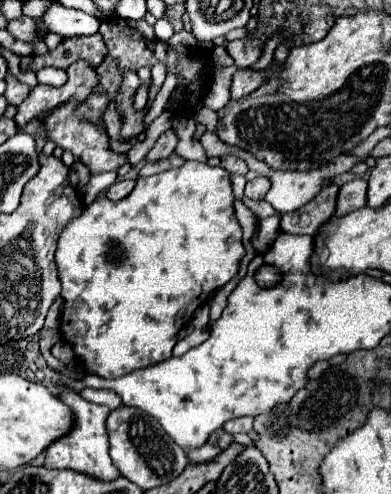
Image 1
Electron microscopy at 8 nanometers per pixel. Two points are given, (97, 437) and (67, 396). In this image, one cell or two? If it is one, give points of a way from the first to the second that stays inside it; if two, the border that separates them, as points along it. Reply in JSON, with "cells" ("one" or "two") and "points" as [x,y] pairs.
{"cells":"one","points":[[83,442],[83,434],[82,418]]}

